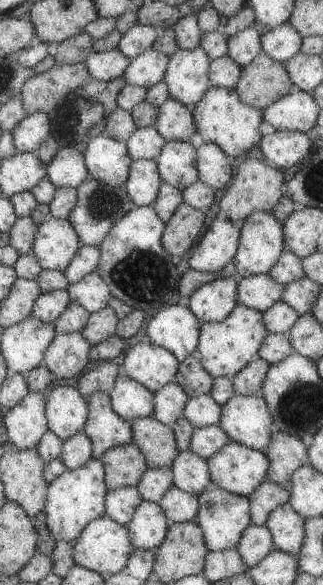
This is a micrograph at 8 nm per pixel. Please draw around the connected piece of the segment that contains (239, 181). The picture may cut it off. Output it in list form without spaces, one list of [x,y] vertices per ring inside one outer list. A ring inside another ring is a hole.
[[[249,156],[238,165],[235,175],[231,177],[227,184],[225,193],[221,195],[221,199],[216,202],[214,208],[220,216],[240,225],[241,221],[253,211],[270,213],[274,203],[277,203],[278,199],[284,195],[281,192],[281,185],[283,185],[283,174],[279,168],[266,164],[257,157]]]

